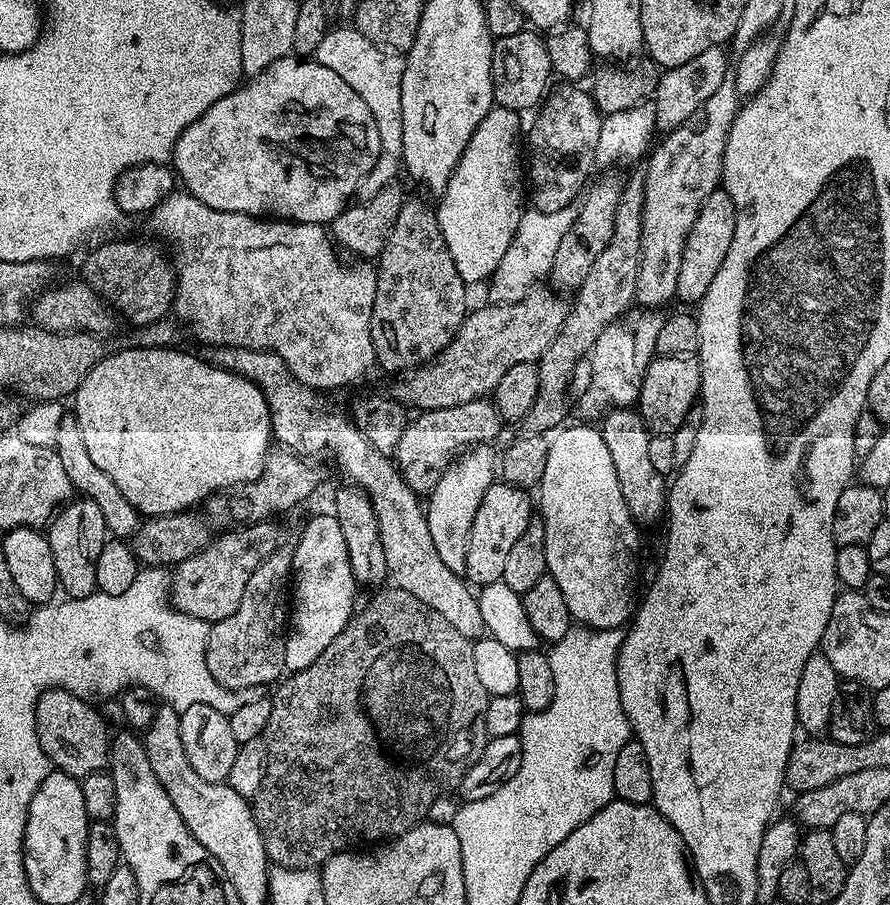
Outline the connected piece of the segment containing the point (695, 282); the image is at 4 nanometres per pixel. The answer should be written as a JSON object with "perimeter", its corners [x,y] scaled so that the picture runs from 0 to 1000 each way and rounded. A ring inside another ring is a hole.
{"perimeter":[[[812,210],[799,212],[789,223],[789,232],[784,232],[784,241],[771,263],[771,272],[766,276],[766,294],[762,298],[762,316],[760,327],[769,330],[773,338],[785,337],[787,330],[798,320],[798,312],[811,298],[811,290],[820,276],[820,267],[825,267],[825,250],[827,249],[827,229],[825,219]]]}

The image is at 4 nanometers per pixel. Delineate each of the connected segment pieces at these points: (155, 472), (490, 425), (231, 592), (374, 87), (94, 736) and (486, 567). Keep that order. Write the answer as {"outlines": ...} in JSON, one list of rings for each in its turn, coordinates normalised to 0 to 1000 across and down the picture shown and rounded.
{"outlines":[[[[192,382],[127,388],[96,413],[83,434],[83,442],[85,442],[83,457],[88,462],[88,472],[92,474],[97,498],[101,502],[106,515],[112,516],[115,524],[120,524],[125,528],[128,537],[133,537],[133,541],[137,541],[137,550],[142,550],[142,555],[146,555],[146,559],[151,559],[151,564],[162,572],[194,570],[197,566],[216,564],[221,560],[219,557],[224,552],[229,552],[233,548],[249,543],[251,539],[263,538],[262,540],[264,540],[266,537],[283,534],[294,524],[297,512],[301,508],[302,498],[308,491],[306,459],[301,456],[301,445],[294,431],[290,431],[290,427],[285,427],[285,422],[281,422],[267,413],[258,413],[254,409],[243,407],[239,402],[235,402],[233,397],[225,394],[224,398],[222,394],[215,393],[211,389],[201,389],[201,387],[201,383]]],[[[548,440],[519,444],[519,449],[472,455],[469,461],[456,471],[452,488],[447,488],[443,501],[444,512],[455,533],[469,546],[484,546],[488,537],[492,537],[492,528],[497,528],[509,508],[534,492],[556,487],[564,472],[562,455]]],[[[279,577],[265,582],[270,583],[252,588],[248,592],[246,589],[222,612],[197,624],[191,636],[193,671],[235,687],[258,683],[258,678],[267,674],[267,665],[272,665],[272,656],[276,652],[276,643],[281,643],[281,634],[285,634],[285,630],[294,625],[299,615],[316,604],[317,597],[313,586],[306,577]]],[[[373,29],[357,50],[353,65],[366,73],[366,77],[375,77],[375,82],[380,82],[393,99],[404,105],[425,138],[428,169],[433,173],[446,171],[452,161],[452,82],[455,63],[448,56],[428,53],[426,49],[416,46],[416,42],[398,29]]],[[[55,760],[40,777],[40,806],[43,820],[58,841],[60,850],[87,860],[102,853],[115,853],[124,844],[124,808],[121,800],[103,783],[100,775],[90,772],[69,760]]],[[[565,533],[553,535],[551,541],[542,546],[542,559],[537,559],[537,568],[533,568],[528,599],[521,608],[524,630],[520,635],[531,646],[543,648],[566,640],[573,607],[578,604],[578,599],[582,599],[582,594],[587,594],[587,586],[591,586],[600,572],[600,552],[593,548],[597,547],[590,540]]]]}

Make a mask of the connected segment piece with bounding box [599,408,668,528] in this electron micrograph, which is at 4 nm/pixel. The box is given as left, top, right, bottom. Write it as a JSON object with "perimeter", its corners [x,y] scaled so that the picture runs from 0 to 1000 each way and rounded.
{"perimeter":[[[689,451],[678,461],[673,470],[681,497],[690,509],[690,519],[694,523],[694,537],[699,537],[699,550],[710,566],[710,573],[716,580],[726,583],[747,573],[751,555],[748,527],[739,524],[739,518],[729,505],[730,478],[720,462],[718,454],[710,451]]]}

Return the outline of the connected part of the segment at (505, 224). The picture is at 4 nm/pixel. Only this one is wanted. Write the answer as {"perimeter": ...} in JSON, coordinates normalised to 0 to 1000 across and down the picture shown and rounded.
{"perimeter":[[[553,118],[546,126],[546,130],[542,130],[542,135],[537,135],[537,144],[533,144],[533,148],[528,152],[528,157],[524,161],[524,166],[519,166],[519,175],[515,175],[510,192],[506,197],[506,201],[499,207],[497,215],[493,218],[494,225],[489,227],[490,240],[497,250],[497,259],[501,263],[501,272],[506,276],[506,285],[510,285],[510,294],[515,294],[515,303],[519,303],[521,313],[527,316],[534,314],[543,315],[557,301],[560,290],[564,290],[564,281],[569,281],[573,267],[578,263],[578,259],[582,254],[582,245],[587,241],[587,236],[591,232],[591,177],[587,171],[584,173],[584,159],[587,164],[587,141],[584,146],[585,125],[578,122],[569,122],[567,119]]]}

